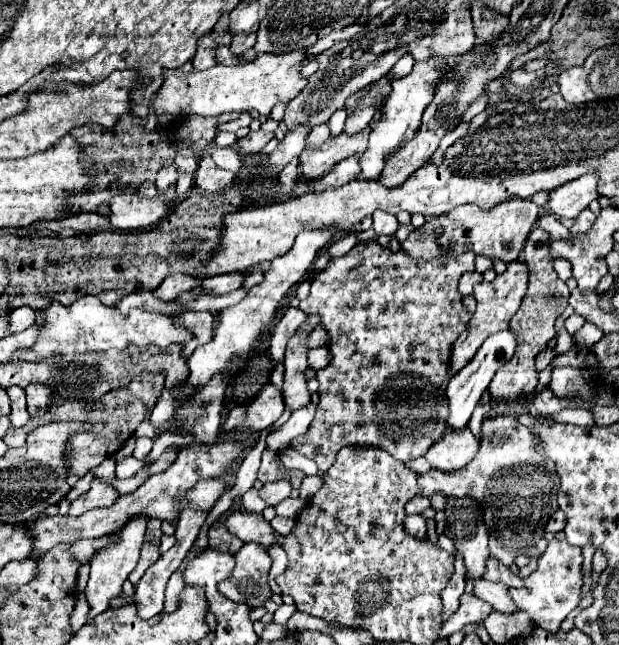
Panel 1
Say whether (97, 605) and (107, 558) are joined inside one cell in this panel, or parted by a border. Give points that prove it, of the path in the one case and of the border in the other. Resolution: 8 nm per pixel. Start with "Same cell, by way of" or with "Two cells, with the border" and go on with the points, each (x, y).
Same cell, by way of (107, 582)

